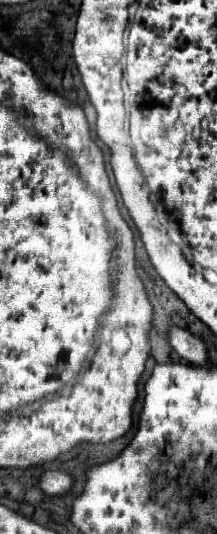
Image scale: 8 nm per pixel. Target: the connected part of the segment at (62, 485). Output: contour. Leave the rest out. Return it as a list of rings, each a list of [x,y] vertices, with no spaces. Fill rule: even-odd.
[[[47,471],[43,473],[39,485],[47,495],[65,495],[73,485],[73,477],[65,471]]]

